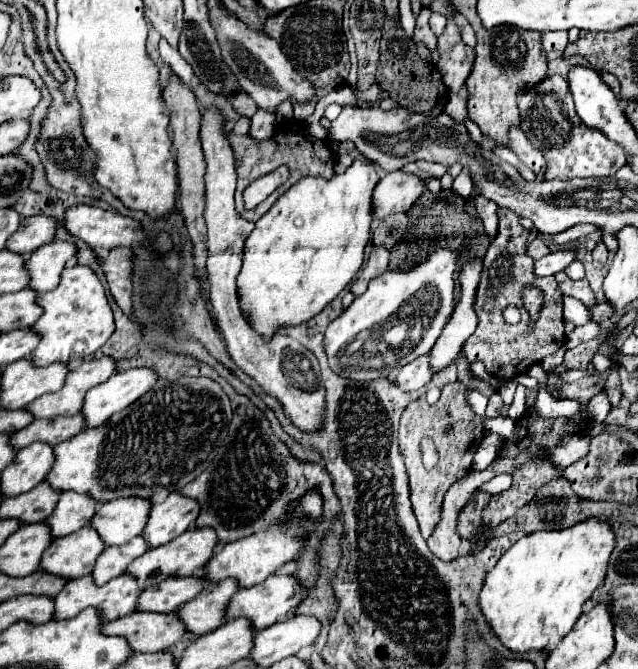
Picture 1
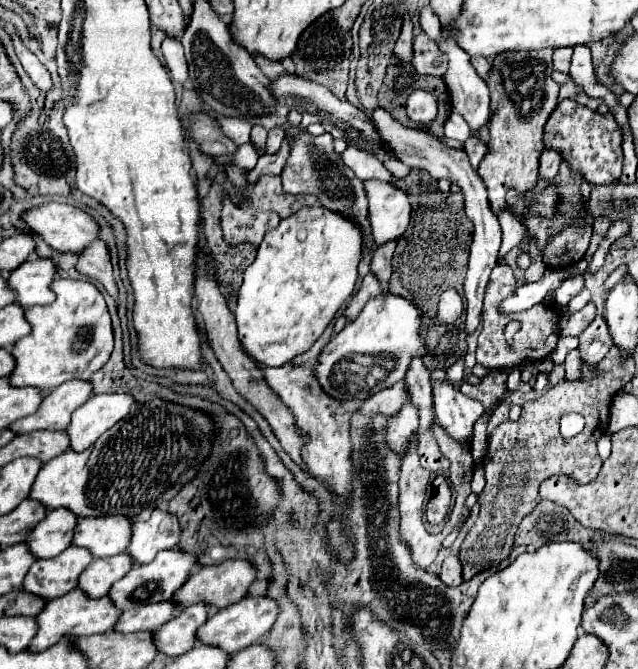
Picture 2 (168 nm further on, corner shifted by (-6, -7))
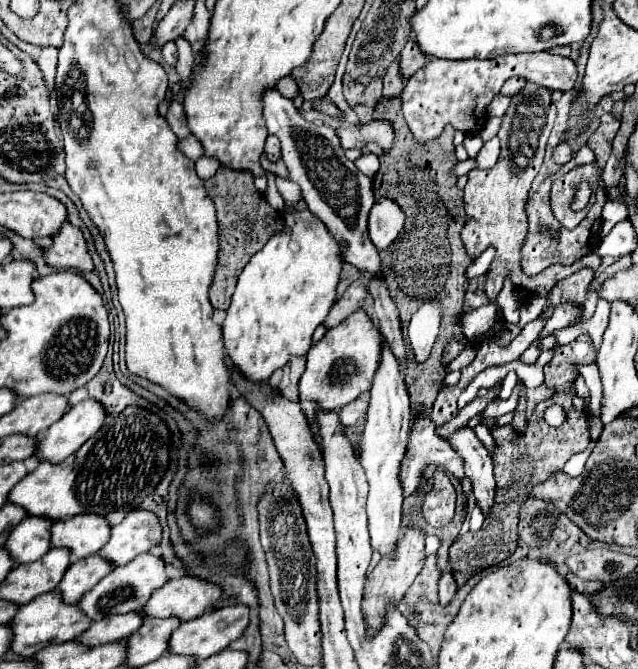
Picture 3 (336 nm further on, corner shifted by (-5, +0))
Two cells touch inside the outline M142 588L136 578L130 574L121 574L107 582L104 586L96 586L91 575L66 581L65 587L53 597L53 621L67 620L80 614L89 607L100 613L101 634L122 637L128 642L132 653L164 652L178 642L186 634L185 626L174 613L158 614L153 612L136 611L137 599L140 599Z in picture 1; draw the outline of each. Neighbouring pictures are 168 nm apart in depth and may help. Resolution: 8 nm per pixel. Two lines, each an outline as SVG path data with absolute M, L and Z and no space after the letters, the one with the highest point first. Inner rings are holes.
M123 573L104 586L96 586L91 575L74 578L74 580L66 581L65 587L57 596L53 597L54 611L52 619L53 621L59 621L74 618L82 610L92 607L100 613L100 620L105 622L117 620L136 611L137 599L140 599L141 592L140 583L136 582L136 578L133 578L133 575L130 574Z
M139 611L110 622L102 621L100 632L125 638L132 653L164 652L186 634L184 624L174 613Z

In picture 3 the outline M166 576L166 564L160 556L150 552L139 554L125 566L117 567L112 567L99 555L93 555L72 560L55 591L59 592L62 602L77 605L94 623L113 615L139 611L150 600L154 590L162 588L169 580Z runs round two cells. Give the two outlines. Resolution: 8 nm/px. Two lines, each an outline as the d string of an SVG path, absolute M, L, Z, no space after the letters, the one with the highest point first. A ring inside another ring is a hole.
M150 552L139 554L125 566L113 567L112 571L104 576L94 588L82 595L77 606L87 618L90 618L91 623L117 614L139 611L147 600L150 600L154 590L162 588L169 580L166 576L166 564L160 556L155 556Z
M99 555L72 560L55 591L66 605L77 605L82 595L94 588L112 569L112 565Z

